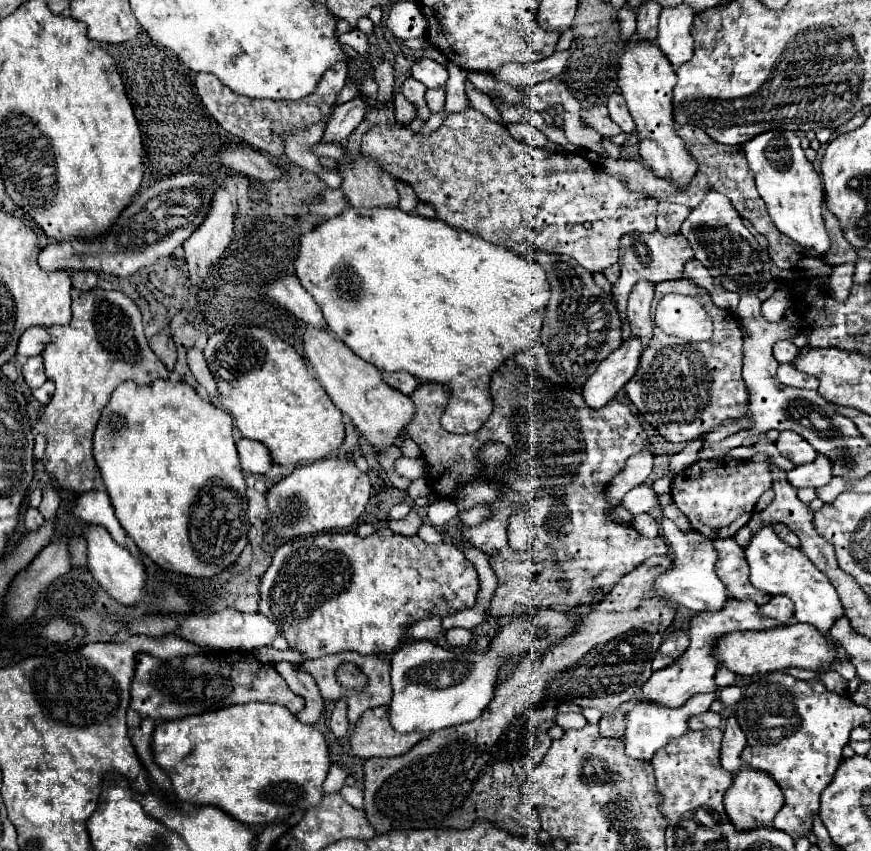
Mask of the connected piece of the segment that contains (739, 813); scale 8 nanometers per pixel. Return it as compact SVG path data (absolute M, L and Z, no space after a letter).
M742 767L736 777L732 787L726 791L724 805L726 805L726 815L730 823L740 829L740 831L750 831L758 827L770 827L774 821L774 815L782 809L782 791L774 783L772 777L766 777L766 773L756 773L756 769Z

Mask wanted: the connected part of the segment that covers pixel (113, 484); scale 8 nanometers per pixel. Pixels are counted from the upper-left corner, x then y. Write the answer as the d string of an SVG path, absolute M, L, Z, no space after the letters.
M126 381L122 385L116 387L116 391L112 393L110 403L104 407L102 417L98 421L96 433L94 433L94 459L96 465L100 469L100 475L104 479L104 485L108 489L108 495L112 499L116 517L122 525L122 529L126 531L126 535L132 537L132 541L140 547L140 551L152 559L152 563L156 563L158 567L162 567L164 571L174 571L174 573L182 573L182 575L192 575L192 577L214 577L218 575L224 567L230 567L232 563L236 563L236 559L240 557L240 553L244 551L244 547L248 545L248 499L246 499L246 483L244 483L244 473L240 469L240 461L238 461L238 453L236 453L236 445L232 439L232 417L228 413L224 413L220 407L214 407L210 401L204 401L198 397L198 393L194 391L194 387L182 383L182 381L154 381L154 385L144 385L138 387L132 381Z

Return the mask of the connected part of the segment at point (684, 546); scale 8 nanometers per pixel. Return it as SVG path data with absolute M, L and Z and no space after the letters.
M662 519L664 531L668 531L668 541L672 547L674 557L674 565L672 569L668 569L666 573L662 573L656 583L654 583L654 591L656 597L672 601L676 605L684 605L692 611L720 611L724 609L726 599L730 599L728 589L724 587L724 583L718 579L714 565L716 565L716 553L712 547L712 541L708 537L702 537L700 533L682 533L670 519Z

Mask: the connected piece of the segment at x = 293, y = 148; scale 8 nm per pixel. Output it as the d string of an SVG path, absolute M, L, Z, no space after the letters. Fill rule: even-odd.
M326 121L320 123L320 125L312 125L308 131L284 137L285 153L291 162L314 171L321 179L326 181L326 185L330 189L338 189L342 185L342 177L338 177L338 173L334 173L334 171L326 171L321 166L319 158L310 151L311 146L320 141L324 125L326 125Z

